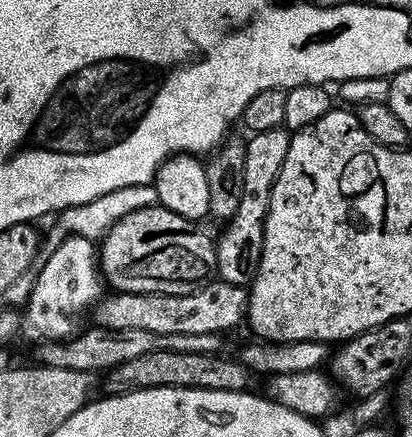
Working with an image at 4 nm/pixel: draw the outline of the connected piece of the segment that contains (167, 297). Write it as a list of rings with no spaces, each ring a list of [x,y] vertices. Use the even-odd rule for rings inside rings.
[[[213,278],[191,294],[113,292],[91,309],[92,323],[107,330],[151,330],[151,334],[225,334],[247,316],[247,292],[242,285]]]

